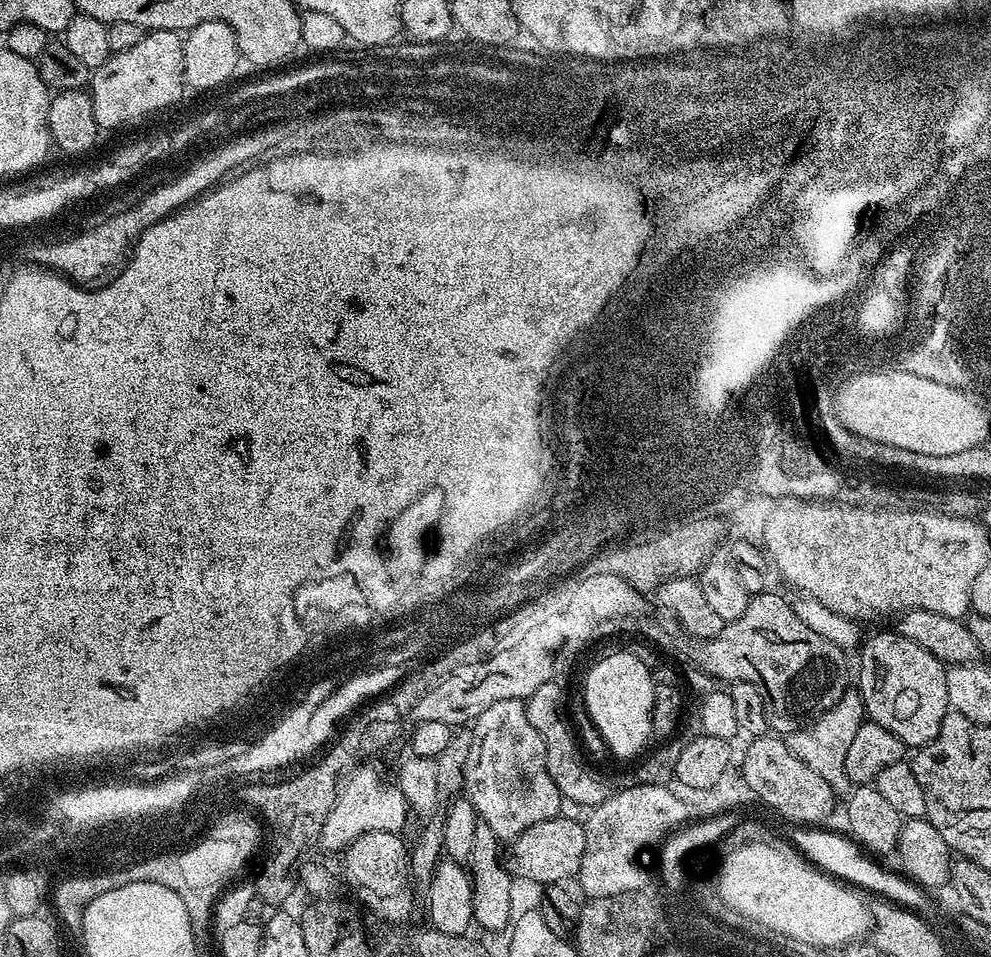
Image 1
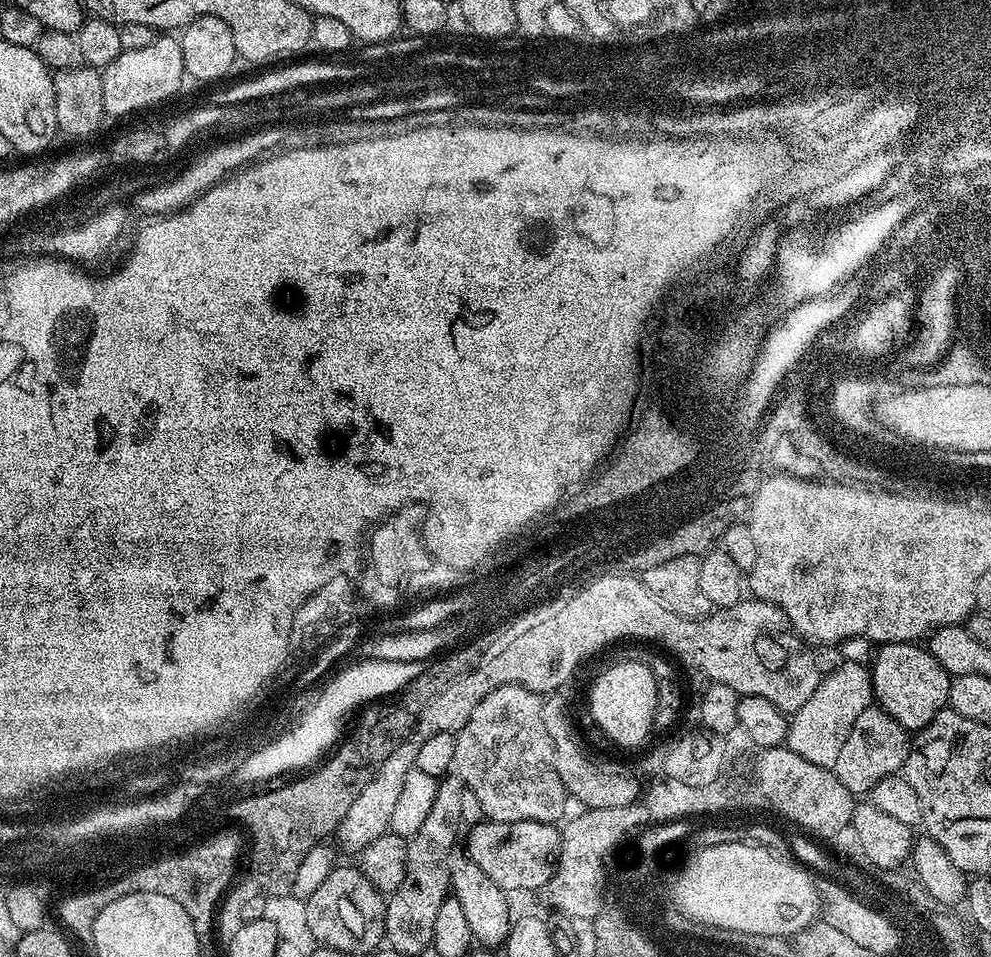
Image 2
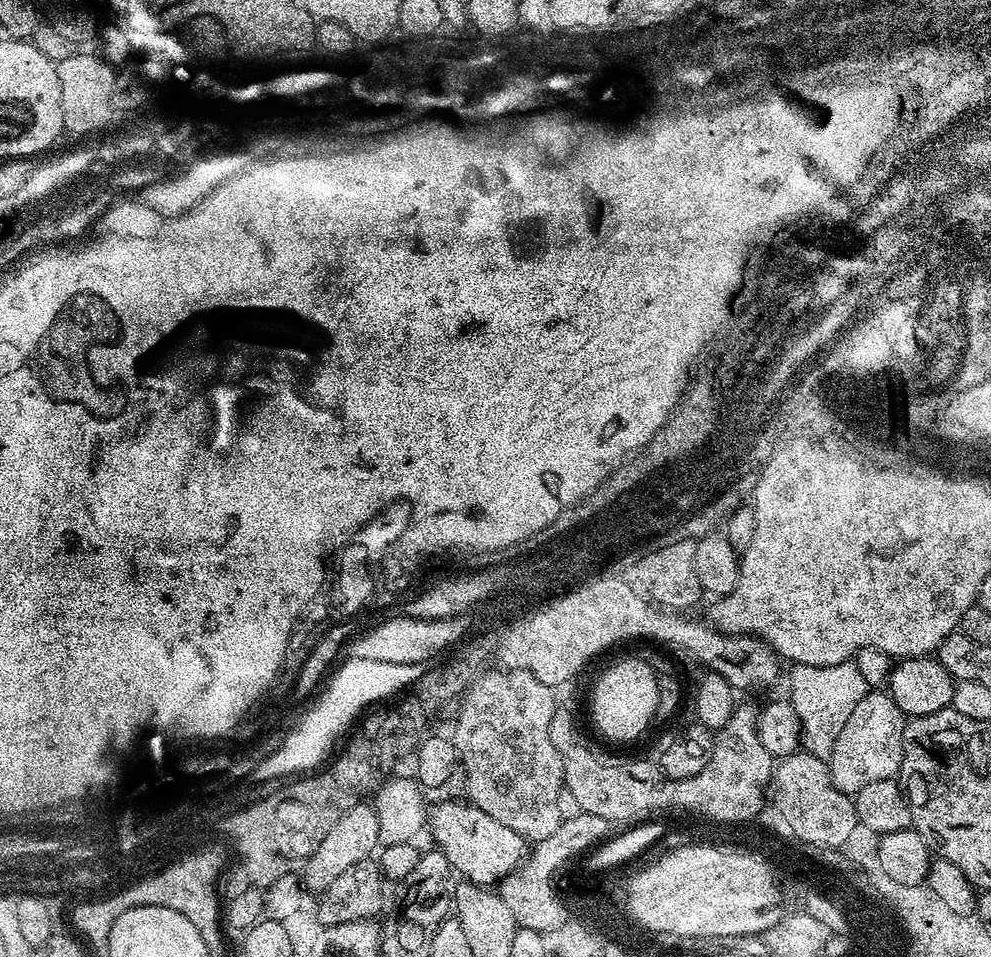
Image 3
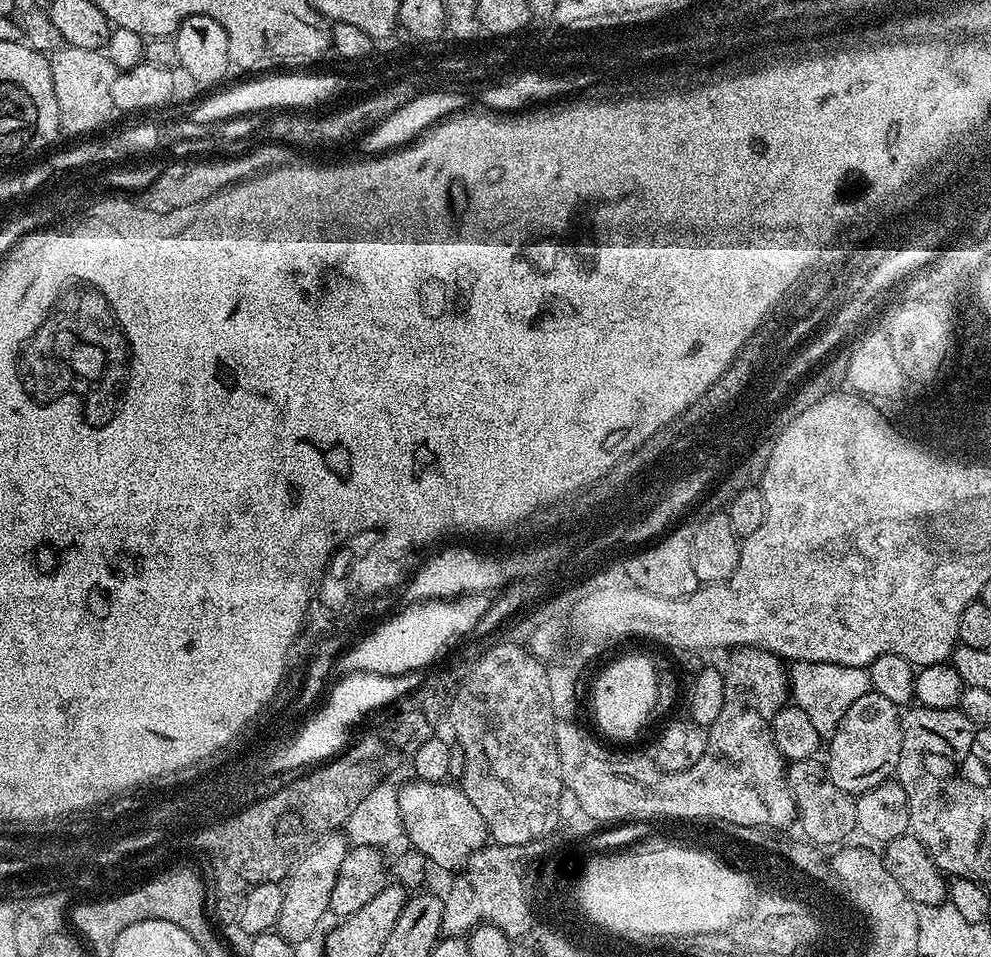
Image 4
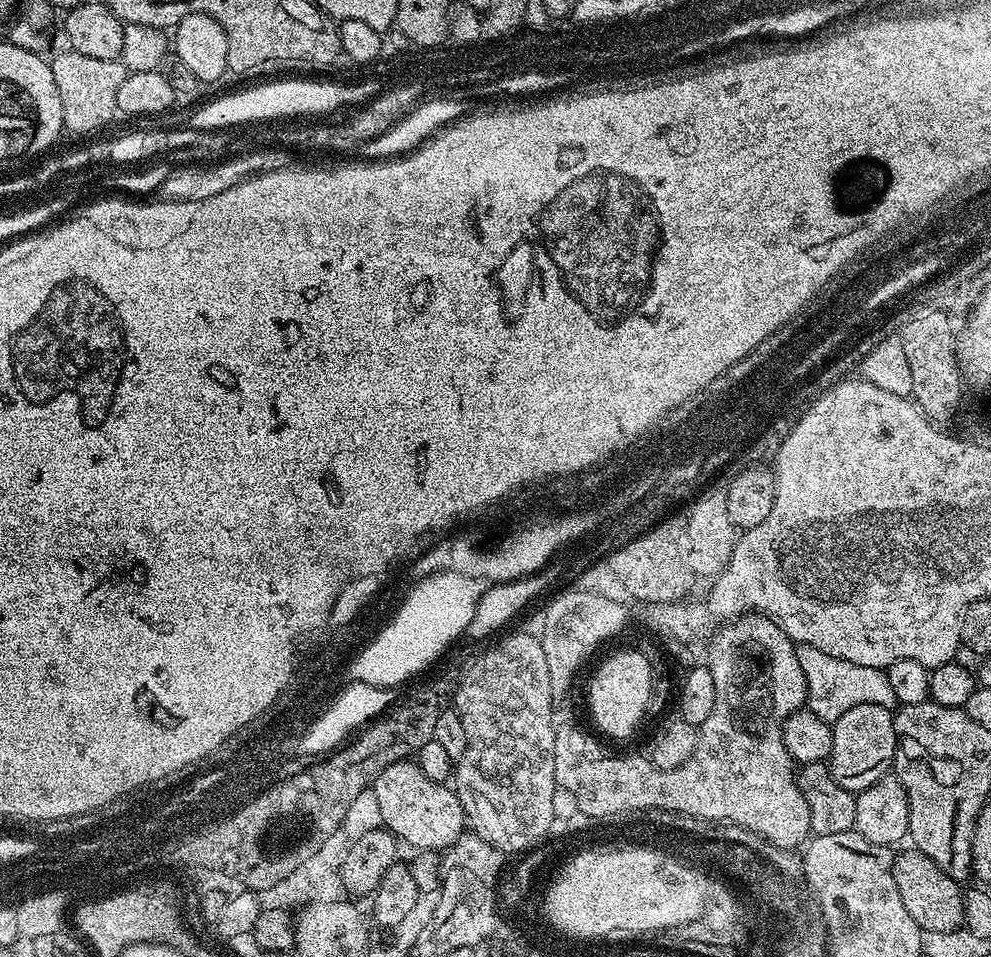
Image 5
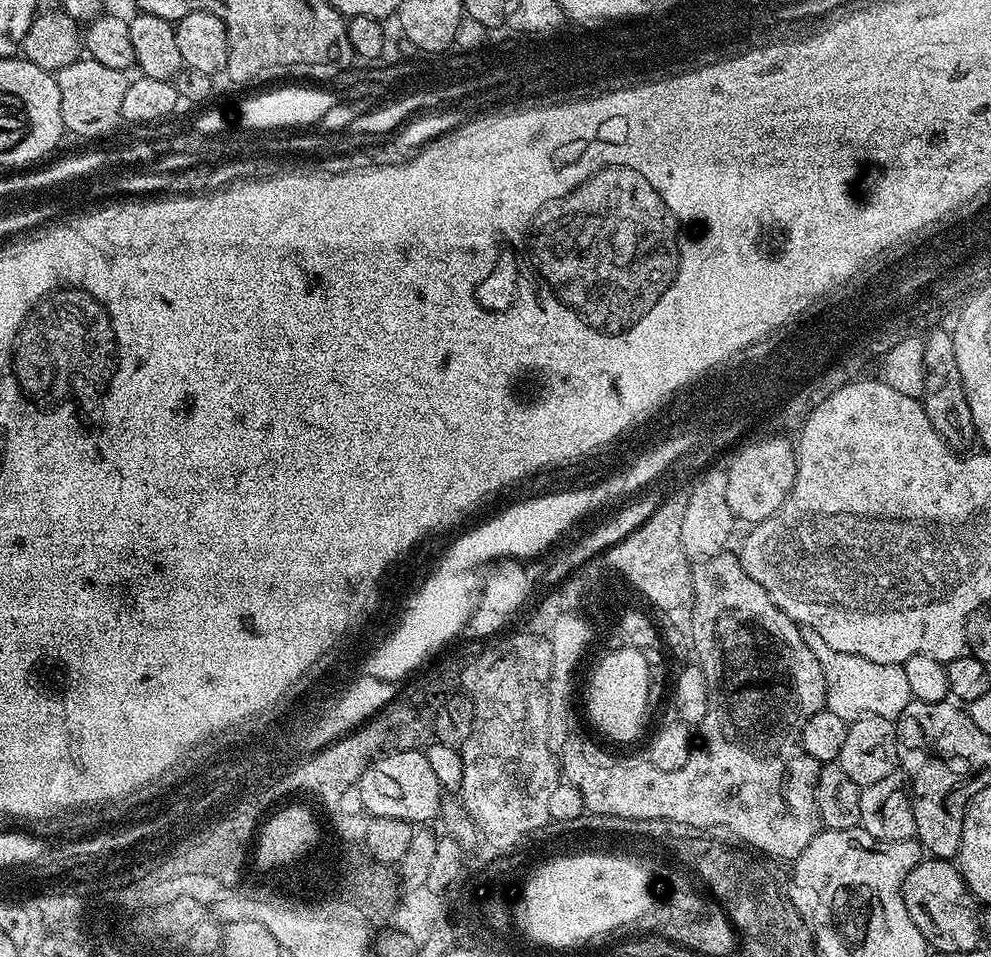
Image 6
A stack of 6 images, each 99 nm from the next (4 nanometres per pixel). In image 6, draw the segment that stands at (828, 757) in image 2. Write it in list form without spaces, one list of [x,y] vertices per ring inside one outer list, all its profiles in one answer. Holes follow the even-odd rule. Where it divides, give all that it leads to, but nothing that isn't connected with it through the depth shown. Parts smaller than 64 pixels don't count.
[[[804,628],[803,634],[806,646],[814,650],[814,658],[822,662],[822,674],[826,678],[824,703],[827,711],[851,722],[863,716],[881,716],[895,721],[902,714],[902,710],[906,710],[908,701],[913,697],[901,665],[870,662],[870,658],[834,650],[822,639],[822,634],[818,634],[818,630],[813,628]]]

